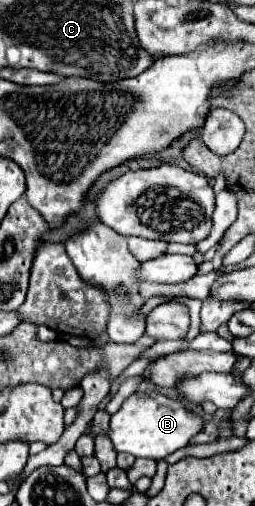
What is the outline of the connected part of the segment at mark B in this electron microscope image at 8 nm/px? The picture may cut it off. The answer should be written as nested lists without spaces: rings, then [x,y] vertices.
[[[145,391],[133,393],[111,417],[109,437],[117,451],[159,461],[165,459],[169,453],[175,453],[177,449],[189,445],[191,437],[197,435],[201,429],[203,429],[201,415],[191,411],[185,401],[169,399],[157,391]]]

